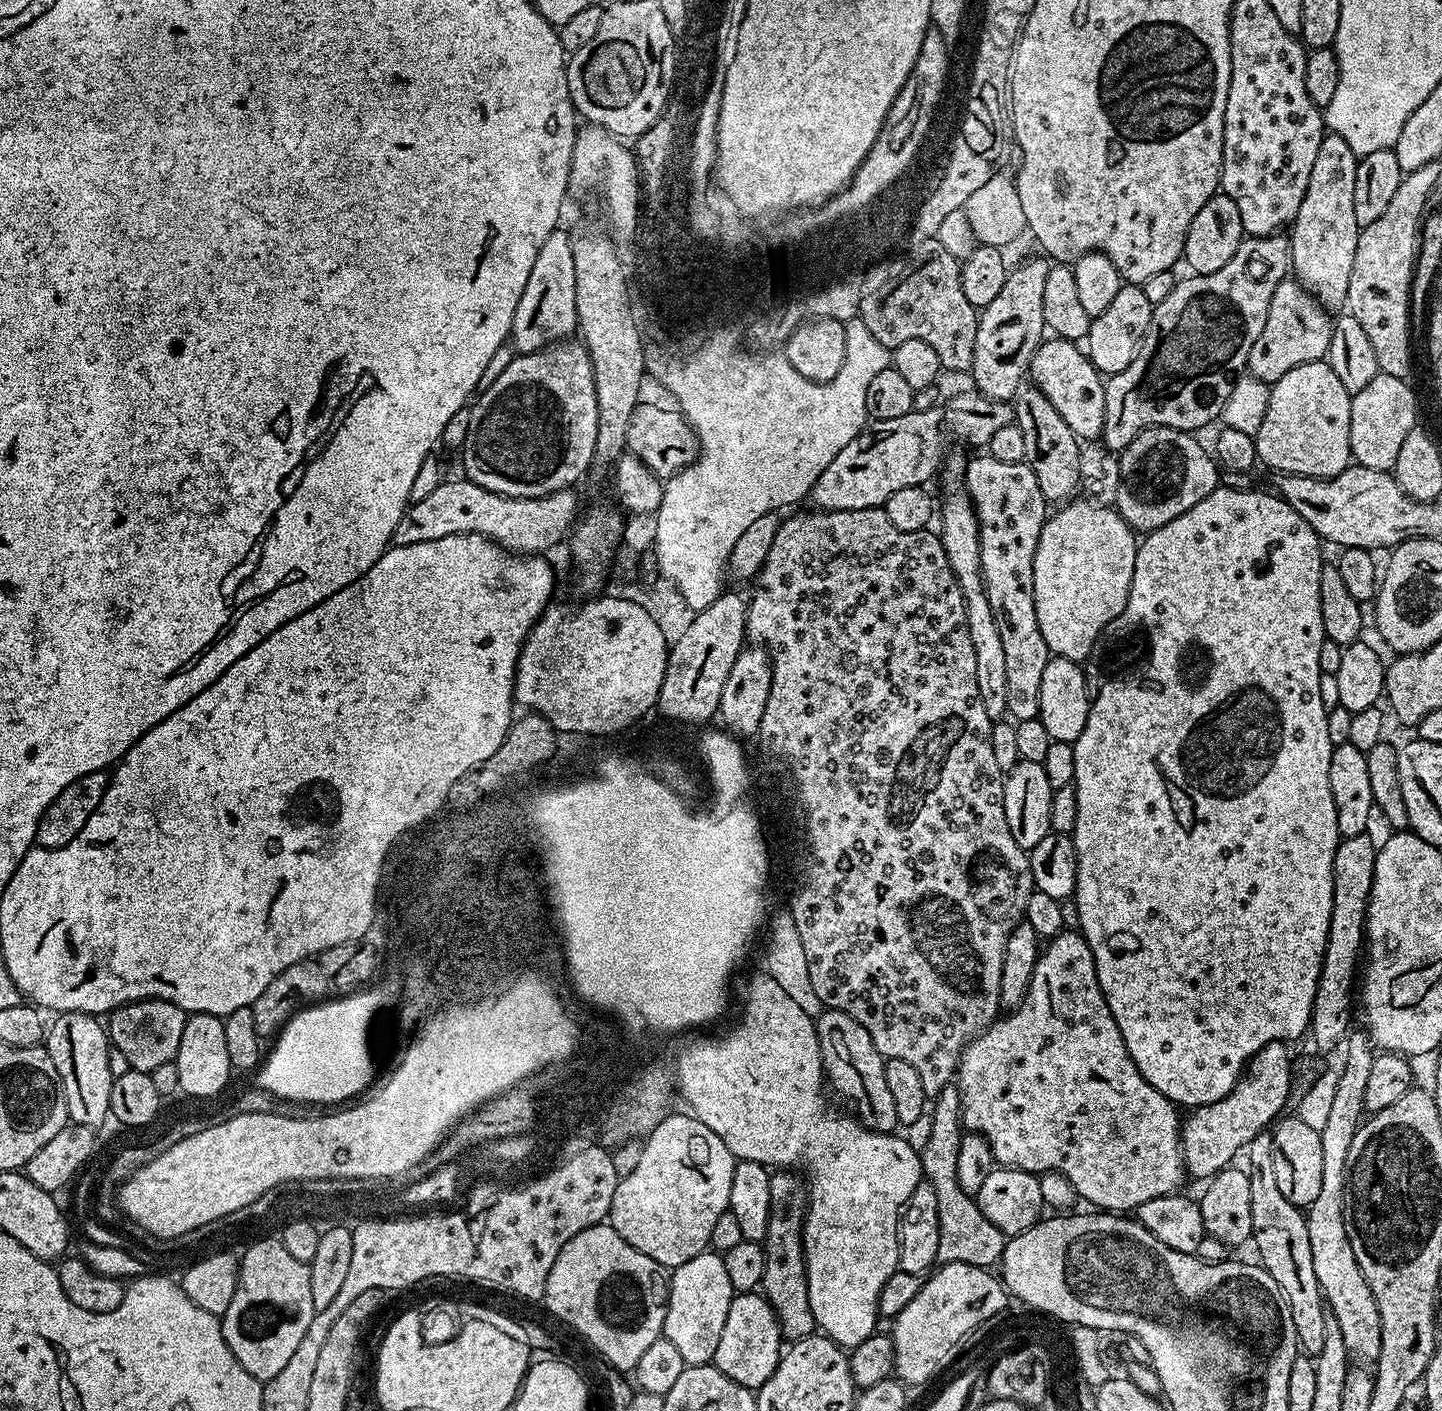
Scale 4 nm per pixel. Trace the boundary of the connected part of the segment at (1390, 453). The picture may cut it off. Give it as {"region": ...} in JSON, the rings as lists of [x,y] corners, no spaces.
{"region":[[[1379,371],[1363,390],[1352,397],[1350,410],[1350,450],[1352,460],[1359,467],[1392,472],[1402,451],[1402,442],[1412,428],[1417,427],[1416,396],[1412,393],[1411,383],[1402,378]]]}

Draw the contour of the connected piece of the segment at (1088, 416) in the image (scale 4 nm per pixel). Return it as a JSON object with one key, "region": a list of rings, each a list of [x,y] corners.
{"region":[[[1045,339],[1032,359],[1030,380],[1042,390],[1042,394],[1046,394],[1046,398],[1050,398],[1050,403],[1058,414],[1062,414],[1066,426],[1070,426],[1081,441],[1087,442],[1095,436],[1097,439],[1104,430],[1105,381],[1088,361],[1087,355],[1076,348],[1079,347],[1071,340]]]}

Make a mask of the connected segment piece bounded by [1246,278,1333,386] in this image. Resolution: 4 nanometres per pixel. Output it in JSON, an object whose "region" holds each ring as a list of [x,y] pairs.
{"region":[[[1286,278],[1274,290],[1274,298],[1270,298],[1270,311],[1266,314],[1266,326],[1262,326],[1262,334],[1258,334],[1258,342],[1254,342],[1254,347],[1250,349],[1250,358],[1246,369],[1247,375],[1258,378],[1266,385],[1275,384],[1282,374],[1294,370],[1294,366],[1302,366],[1306,362],[1324,360],[1328,354],[1330,346],[1330,334],[1332,333],[1333,317],[1317,303],[1313,296],[1305,292],[1301,284],[1295,279]]]}

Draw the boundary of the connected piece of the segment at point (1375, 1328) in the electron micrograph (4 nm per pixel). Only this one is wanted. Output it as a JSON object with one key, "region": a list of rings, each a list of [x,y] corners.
{"region":[[[1363,1030],[1349,1031],[1346,1037],[1348,1049],[1344,1052],[1344,1069],[1338,1072],[1338,1090],[1334,1093],[1326,1126],[1320,1131],[1322,1142],[1322,1186],[1318,1198],[1306,1209],[1310,1254],[1314,1254],[1314,1274],[1318,1274],[1318,1286],[1324,1296],[1327,1311],[1338,1318],[1346,1350],[1353,1361],[1364,1366],[1375,1365],[1380,1349],[1380,1315],[1374,1302],[1374,1294],[1354,1258],[1350,1238],[1344,1221],[1344,1175],[1346,1154],[1350,1154],[1350,1142],[1360,1129],[1365,1115],[1364,1098],[1366,1082],[1370,1078],[1370,1066],[1374,1059],[1374,1045]]]}

